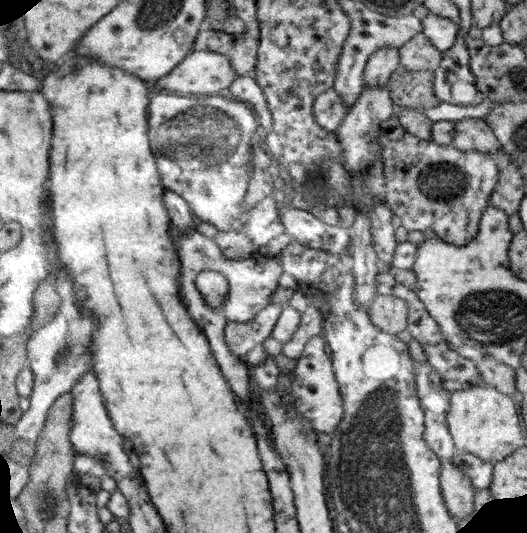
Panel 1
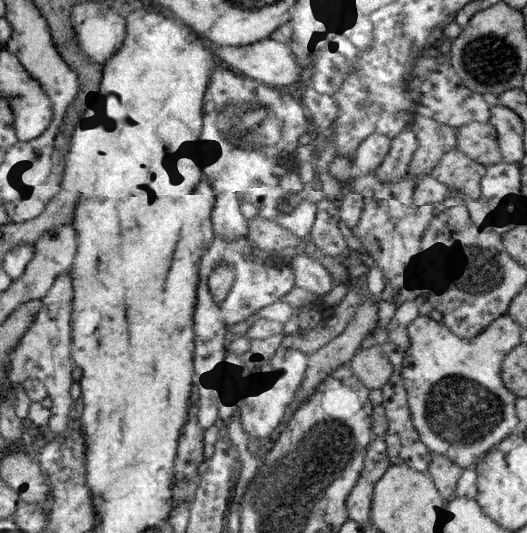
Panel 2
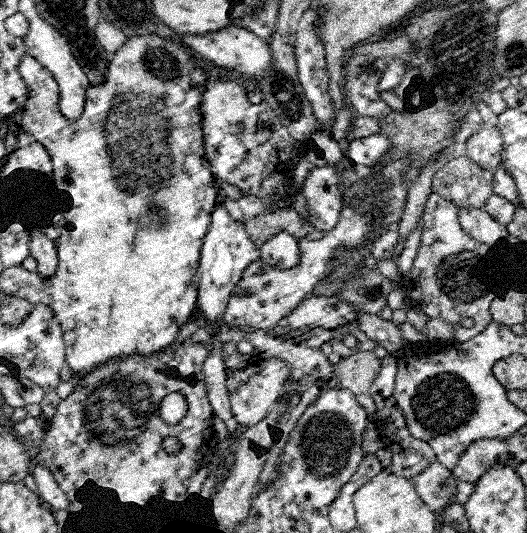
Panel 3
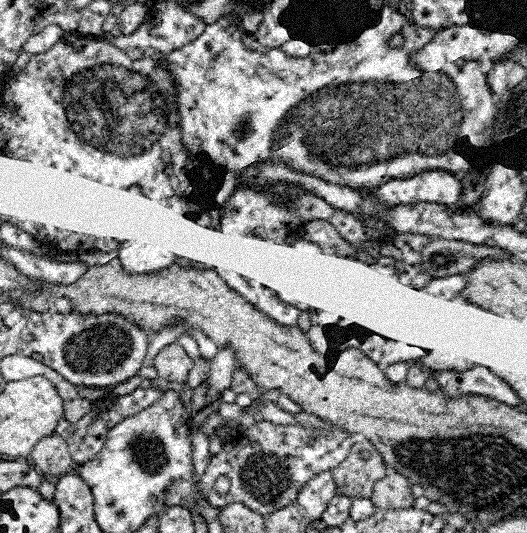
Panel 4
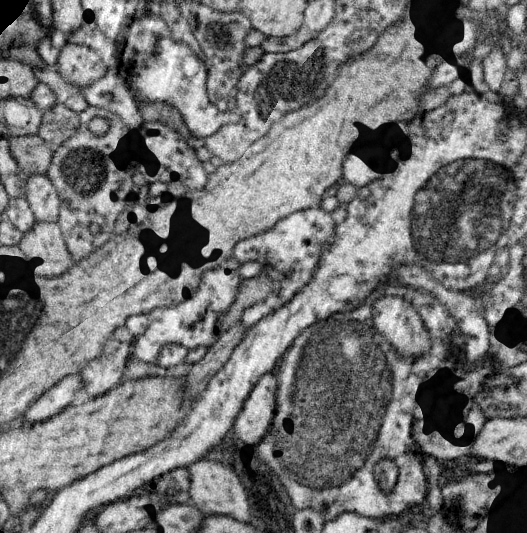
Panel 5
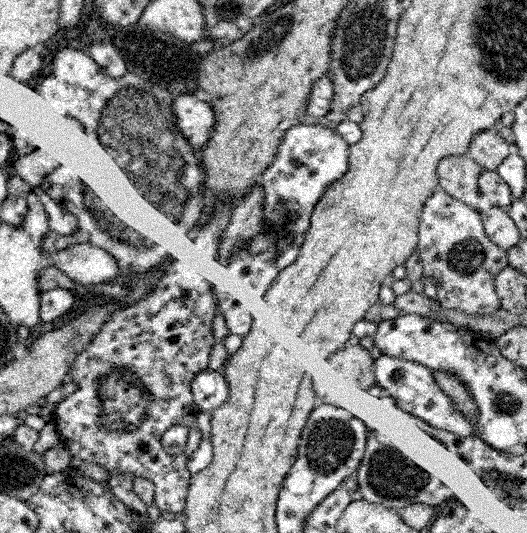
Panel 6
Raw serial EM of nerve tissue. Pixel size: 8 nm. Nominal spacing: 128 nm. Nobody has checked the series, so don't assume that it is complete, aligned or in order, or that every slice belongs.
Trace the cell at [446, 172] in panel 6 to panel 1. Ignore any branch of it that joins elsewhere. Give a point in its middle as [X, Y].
[409, 90]

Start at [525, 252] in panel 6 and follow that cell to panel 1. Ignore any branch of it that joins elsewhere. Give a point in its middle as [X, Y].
[472, 134]

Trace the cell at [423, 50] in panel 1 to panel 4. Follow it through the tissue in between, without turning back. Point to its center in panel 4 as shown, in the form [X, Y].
[392, 492]

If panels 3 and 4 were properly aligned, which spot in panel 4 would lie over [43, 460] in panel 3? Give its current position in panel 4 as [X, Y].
[60, 31]

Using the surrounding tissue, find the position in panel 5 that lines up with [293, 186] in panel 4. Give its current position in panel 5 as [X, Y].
[314, 291]

